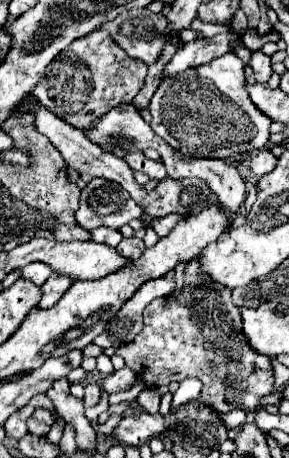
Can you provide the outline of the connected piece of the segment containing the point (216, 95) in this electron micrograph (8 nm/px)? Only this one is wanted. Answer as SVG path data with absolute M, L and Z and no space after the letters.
M226 53L200 67L164 77L150 101L150 123L154 132L188 157L228 159L264 149L272 121L260 113L244 89L244 61Z

